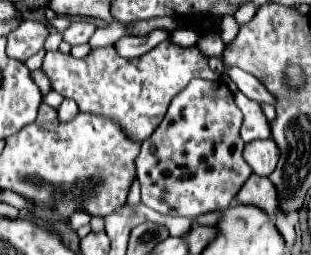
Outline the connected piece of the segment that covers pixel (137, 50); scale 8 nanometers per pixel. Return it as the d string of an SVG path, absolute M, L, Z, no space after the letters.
M155 29L147 37L121 37L115 43L115 49L125 59L137 59L165 39L169 39L169 33L165 29Z

